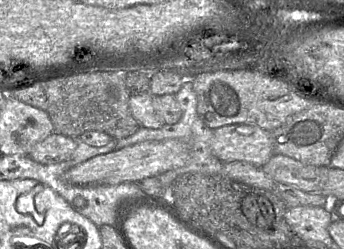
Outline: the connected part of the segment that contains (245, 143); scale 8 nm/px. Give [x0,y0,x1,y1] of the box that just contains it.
[212,124,274,167]

